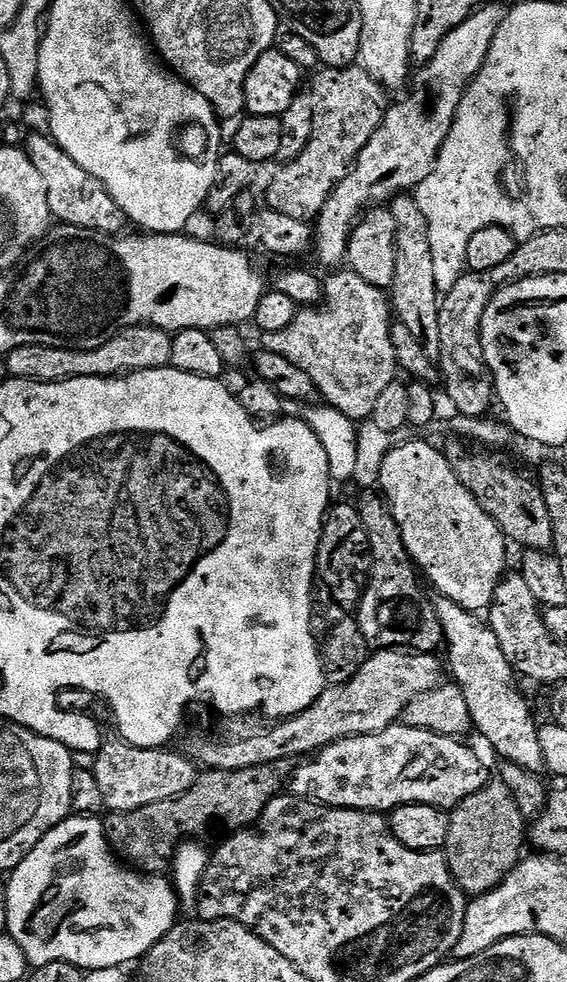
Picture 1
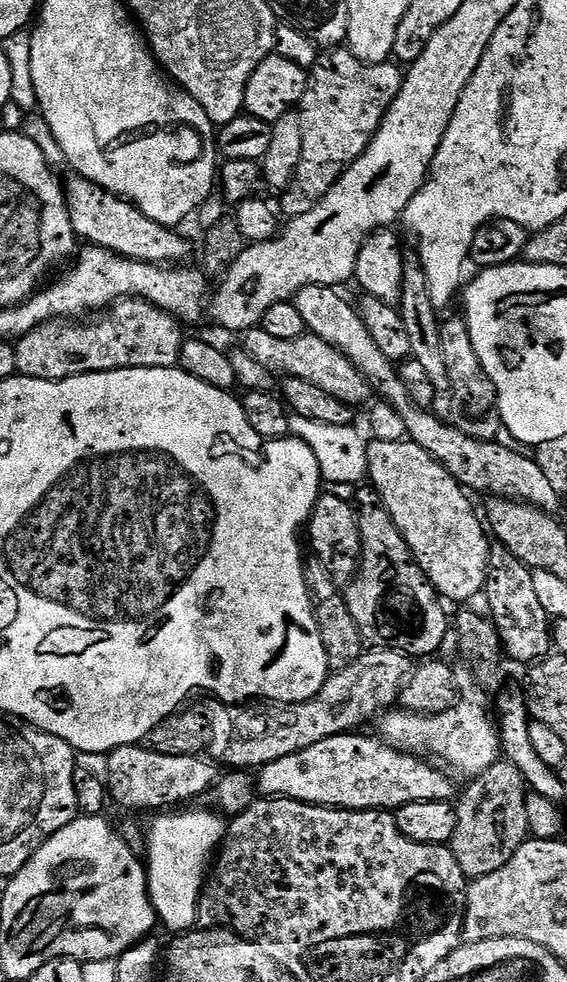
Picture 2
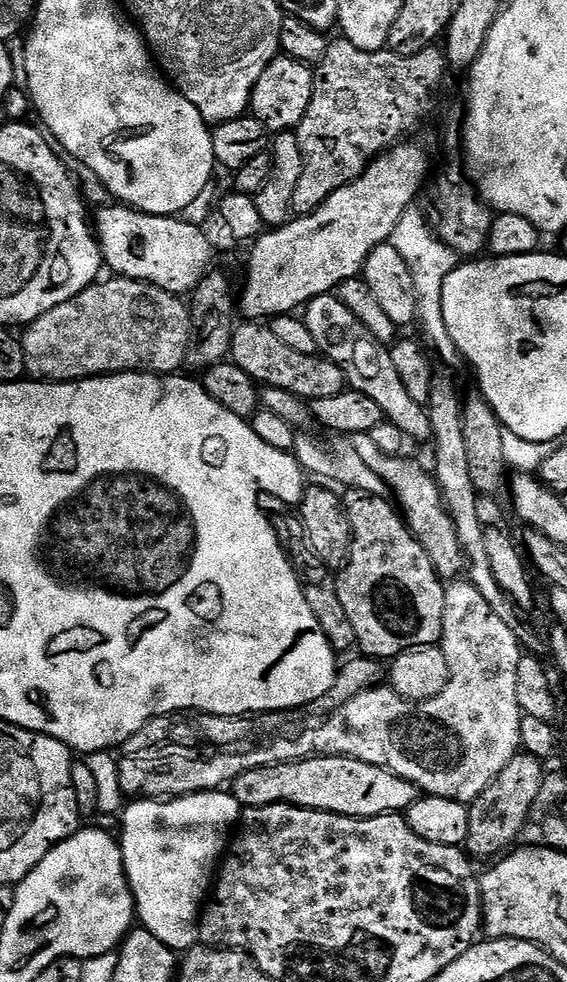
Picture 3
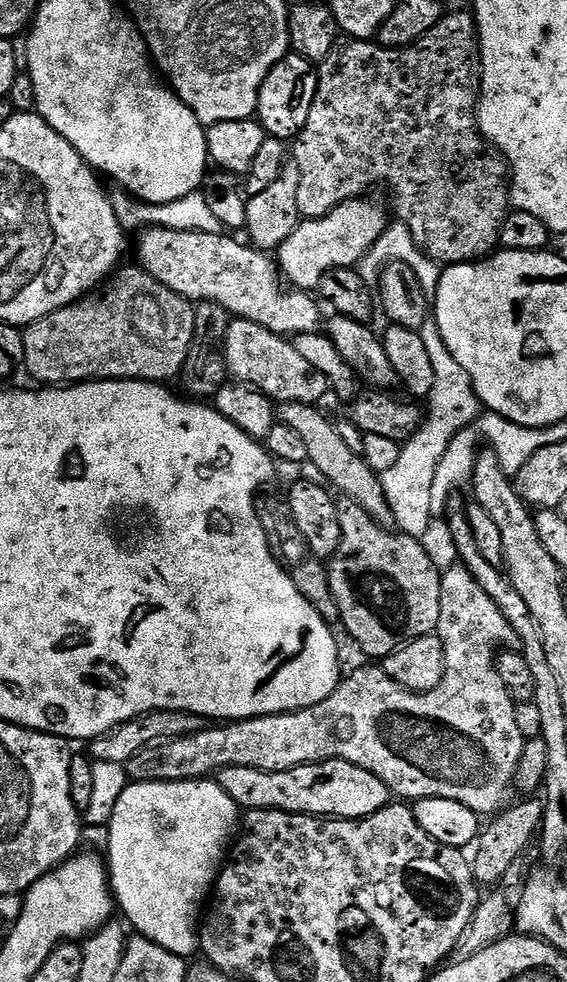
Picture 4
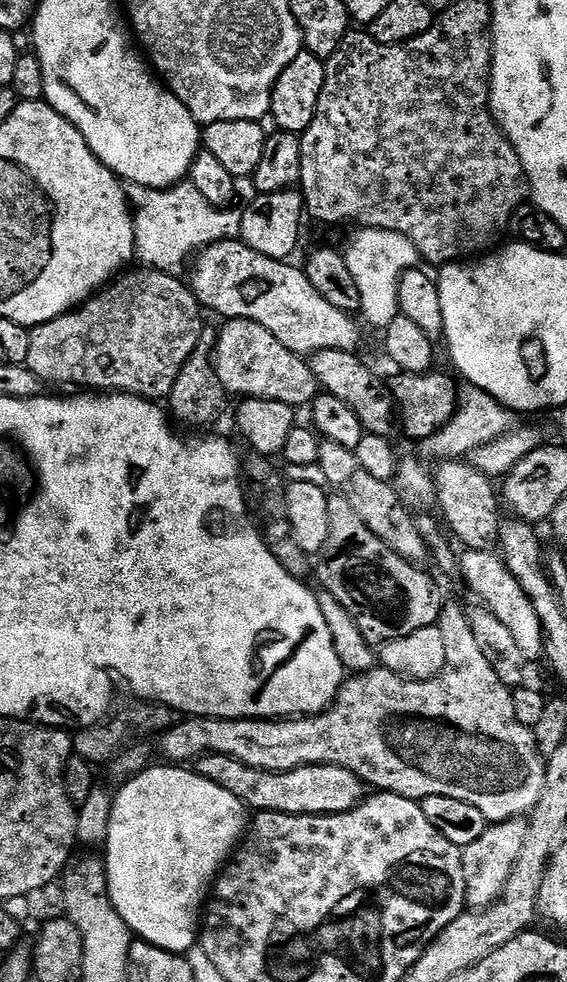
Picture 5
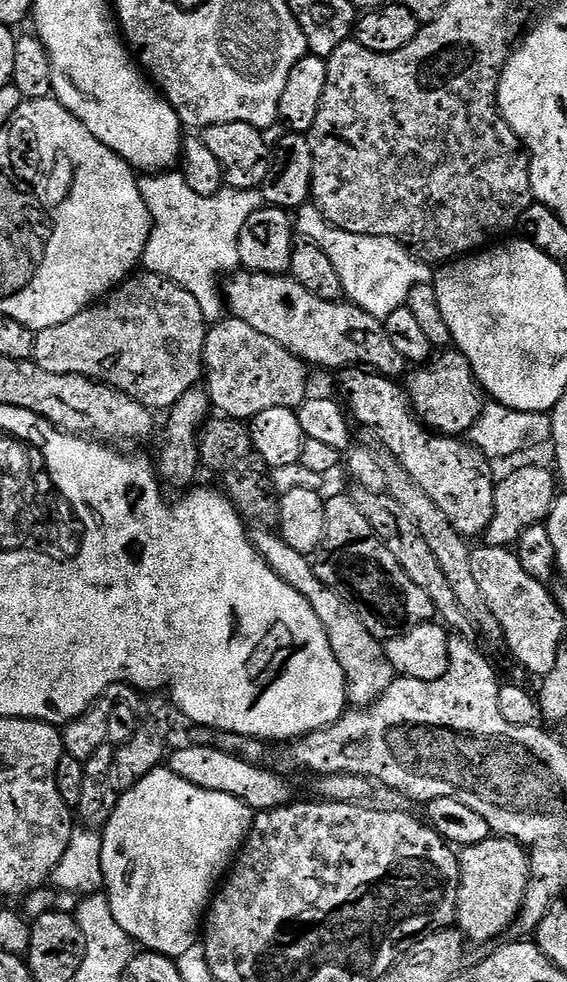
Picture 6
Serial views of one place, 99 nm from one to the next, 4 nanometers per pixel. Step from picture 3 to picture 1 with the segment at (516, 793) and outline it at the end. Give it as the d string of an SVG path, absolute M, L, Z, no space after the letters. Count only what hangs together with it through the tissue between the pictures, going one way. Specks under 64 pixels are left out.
M489 782L478 794L470 794L470 798L462 801L457 808L451 809L448 817L450 834L446 845L448 868L461 890L469 897L475 898L498 887L510 875L522 859L524 844L526 848L526 821L522 810L518 810L518 802L514 802L514 794L506 790L499 782Z

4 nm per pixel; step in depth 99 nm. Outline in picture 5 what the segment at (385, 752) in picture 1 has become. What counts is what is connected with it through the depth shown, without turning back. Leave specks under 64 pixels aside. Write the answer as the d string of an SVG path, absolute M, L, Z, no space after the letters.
M202 756L194 771L202 778L230 790L245 808L256 812L285 812L291 816L329 816L356 807L366 796L366 785L353 772L328 764L315 764L289 772L260 772L228 756Z

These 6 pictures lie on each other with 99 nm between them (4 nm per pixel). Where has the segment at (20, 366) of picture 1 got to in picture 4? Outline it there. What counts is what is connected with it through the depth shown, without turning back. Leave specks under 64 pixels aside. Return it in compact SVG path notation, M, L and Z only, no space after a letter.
M139 266L133 268L121 267L111 278L103 281L95 290L86 296L81 296L73 304L68 304L65 308L54 310L46 314L42 319L36 320L23 329L24 345L26 346L26 358L24 359L24 368L39 383L44 386L71 386L82 384L90 380L148 380L151 384L164 384L172 382L181 375L184 363L187 362L187 355L190 354L192 339L194 338L194 318L195 307L193 301L182 298L170 290L170 286L162 286L158 278L154 278L149 272L144 271Z

